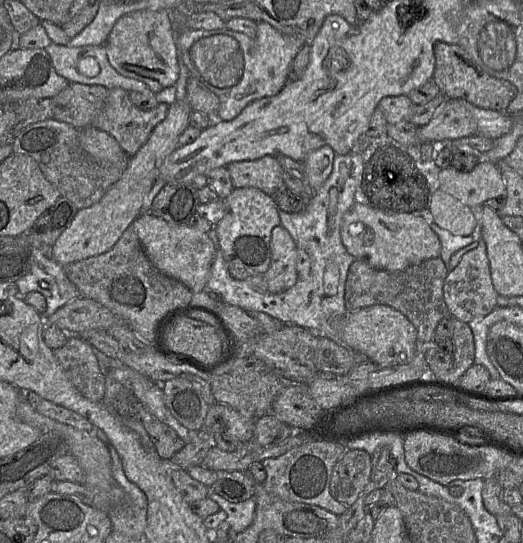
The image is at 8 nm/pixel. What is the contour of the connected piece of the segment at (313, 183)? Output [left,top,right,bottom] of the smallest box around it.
[303,145,335,197]

